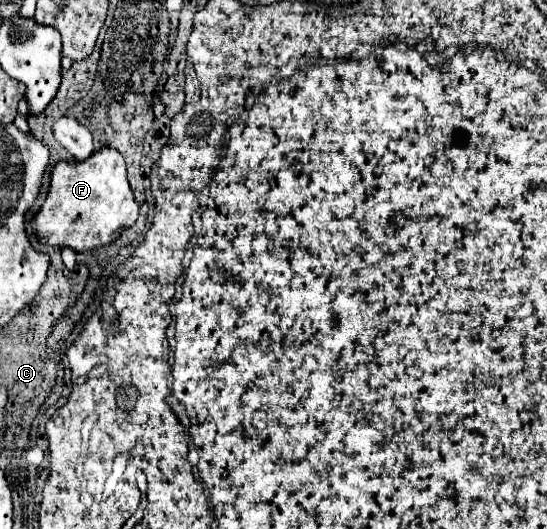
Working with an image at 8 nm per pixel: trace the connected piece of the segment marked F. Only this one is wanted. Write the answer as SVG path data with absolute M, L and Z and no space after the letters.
M103 147L79 163L59 161L51 171L45 203L33 217L37 237L49 245L67 245L73 251L89 251L107 245L137 221L139 205L127 181L125 159L119 151Z

